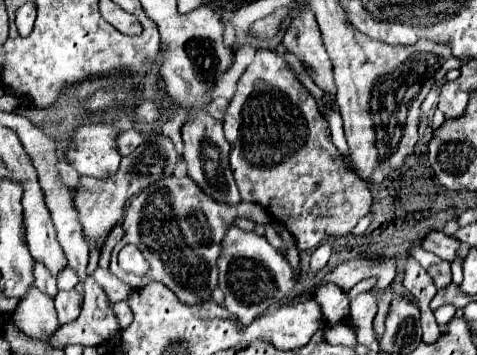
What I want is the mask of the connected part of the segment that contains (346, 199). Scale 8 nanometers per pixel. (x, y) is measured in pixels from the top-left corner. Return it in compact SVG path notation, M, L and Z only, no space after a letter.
M258 50L254 62L238 80L238 90L224 116L224 136L230 144L230 168L244 202L260 204L296 240L300 252L318 248L322 242L342 238L370 212L368 184L352 170L330 140L330 126L318 112L312 94L294 78L284 58L272 50Z

